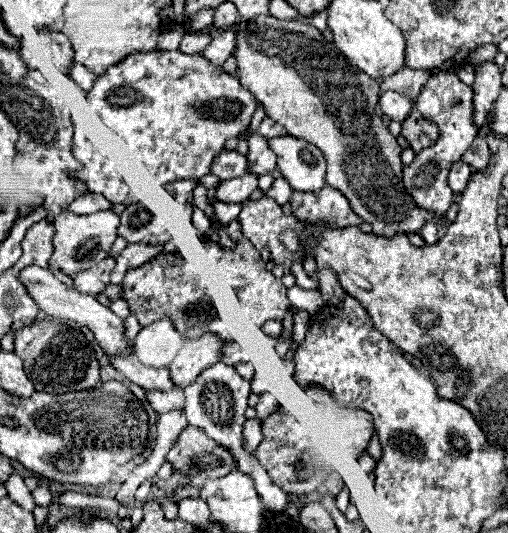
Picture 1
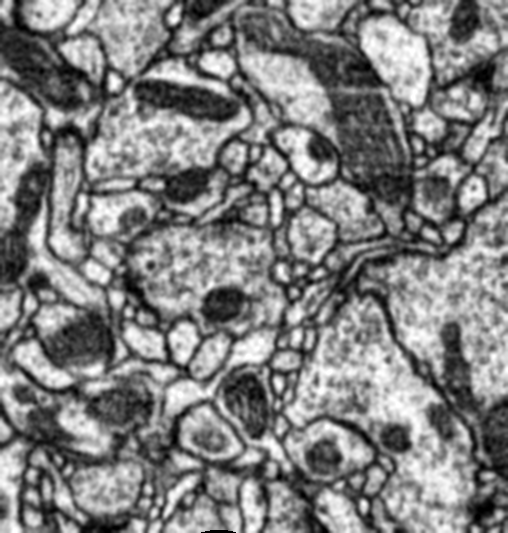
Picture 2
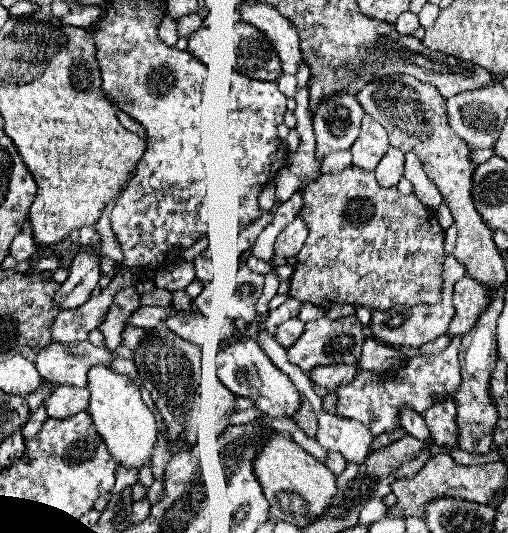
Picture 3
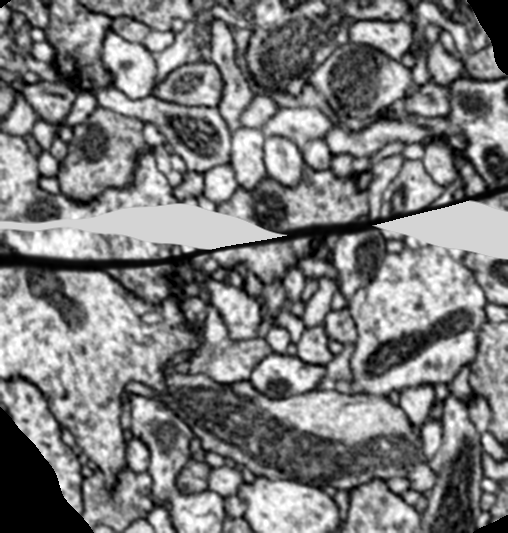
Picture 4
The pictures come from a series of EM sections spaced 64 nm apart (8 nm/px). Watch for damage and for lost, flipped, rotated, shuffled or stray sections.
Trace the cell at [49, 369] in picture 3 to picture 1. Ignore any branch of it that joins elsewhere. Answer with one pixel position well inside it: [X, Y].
[398, 107]

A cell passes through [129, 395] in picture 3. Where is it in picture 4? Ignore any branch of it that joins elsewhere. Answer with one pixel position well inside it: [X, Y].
[278, 510]

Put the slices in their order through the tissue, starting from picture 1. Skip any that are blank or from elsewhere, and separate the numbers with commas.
1, 4, 2, 3

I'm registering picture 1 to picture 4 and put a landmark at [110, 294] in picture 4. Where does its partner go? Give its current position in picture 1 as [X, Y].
[391, 321]

